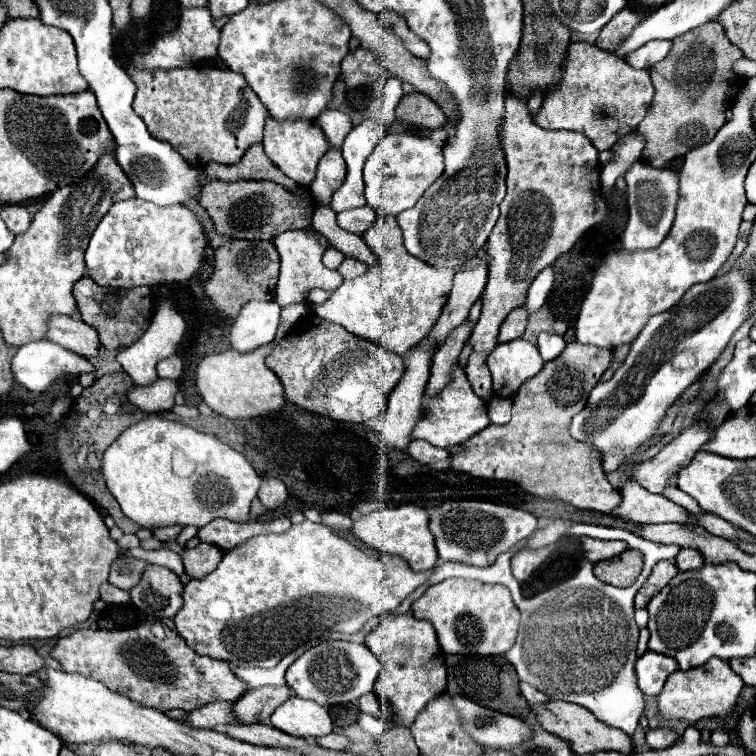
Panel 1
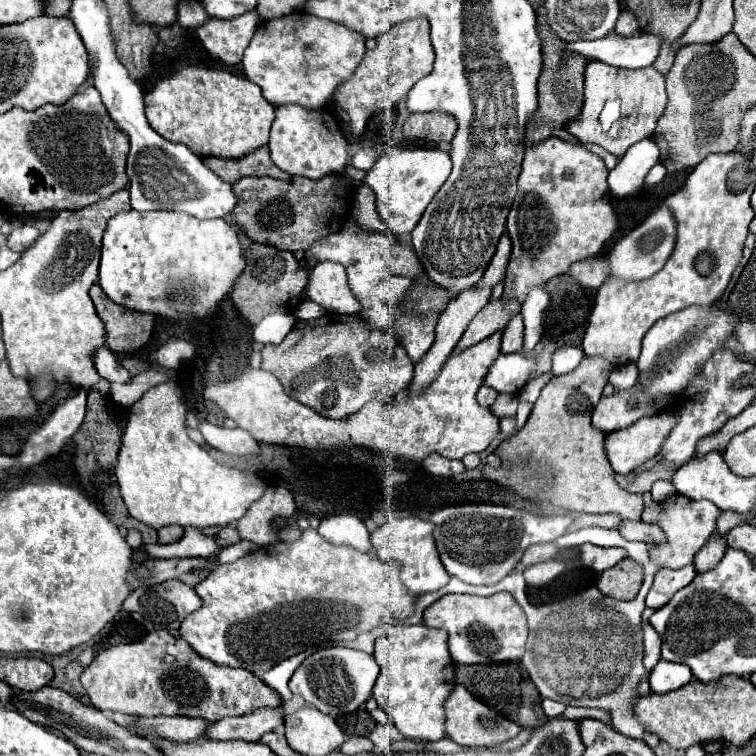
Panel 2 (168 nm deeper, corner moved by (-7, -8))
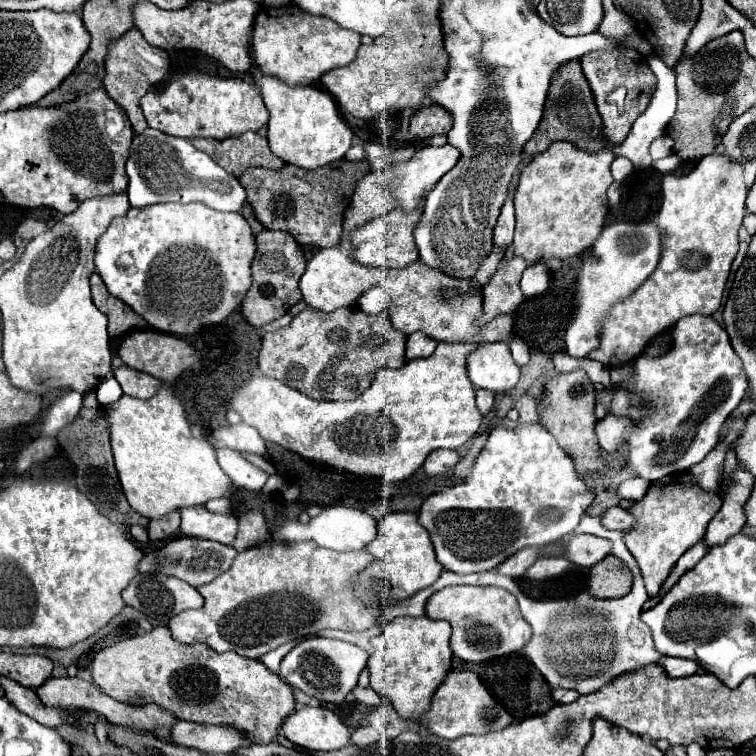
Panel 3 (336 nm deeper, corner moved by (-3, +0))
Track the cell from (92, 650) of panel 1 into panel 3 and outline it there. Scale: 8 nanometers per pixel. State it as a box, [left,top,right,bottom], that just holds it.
[92,626,294,742]

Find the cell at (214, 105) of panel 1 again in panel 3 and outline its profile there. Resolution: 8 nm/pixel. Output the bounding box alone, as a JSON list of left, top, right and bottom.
[140,72,268,140]

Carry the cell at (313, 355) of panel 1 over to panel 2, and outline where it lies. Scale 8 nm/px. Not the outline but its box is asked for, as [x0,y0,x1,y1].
[262,314,414,420]

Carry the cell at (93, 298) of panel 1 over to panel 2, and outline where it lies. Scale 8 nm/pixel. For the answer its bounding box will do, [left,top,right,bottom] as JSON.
[90,284,156,354]

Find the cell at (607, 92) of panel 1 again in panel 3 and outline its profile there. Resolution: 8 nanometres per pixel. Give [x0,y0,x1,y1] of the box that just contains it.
[580,48,656,144]

